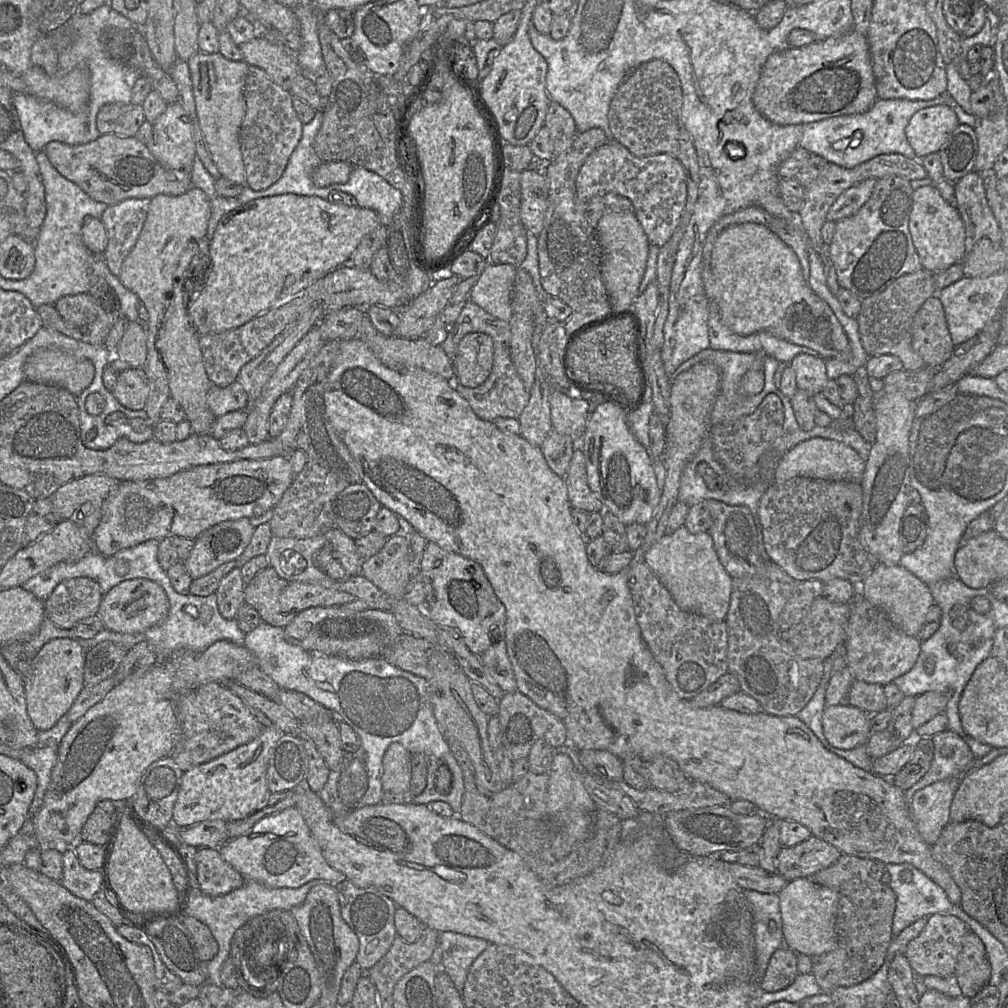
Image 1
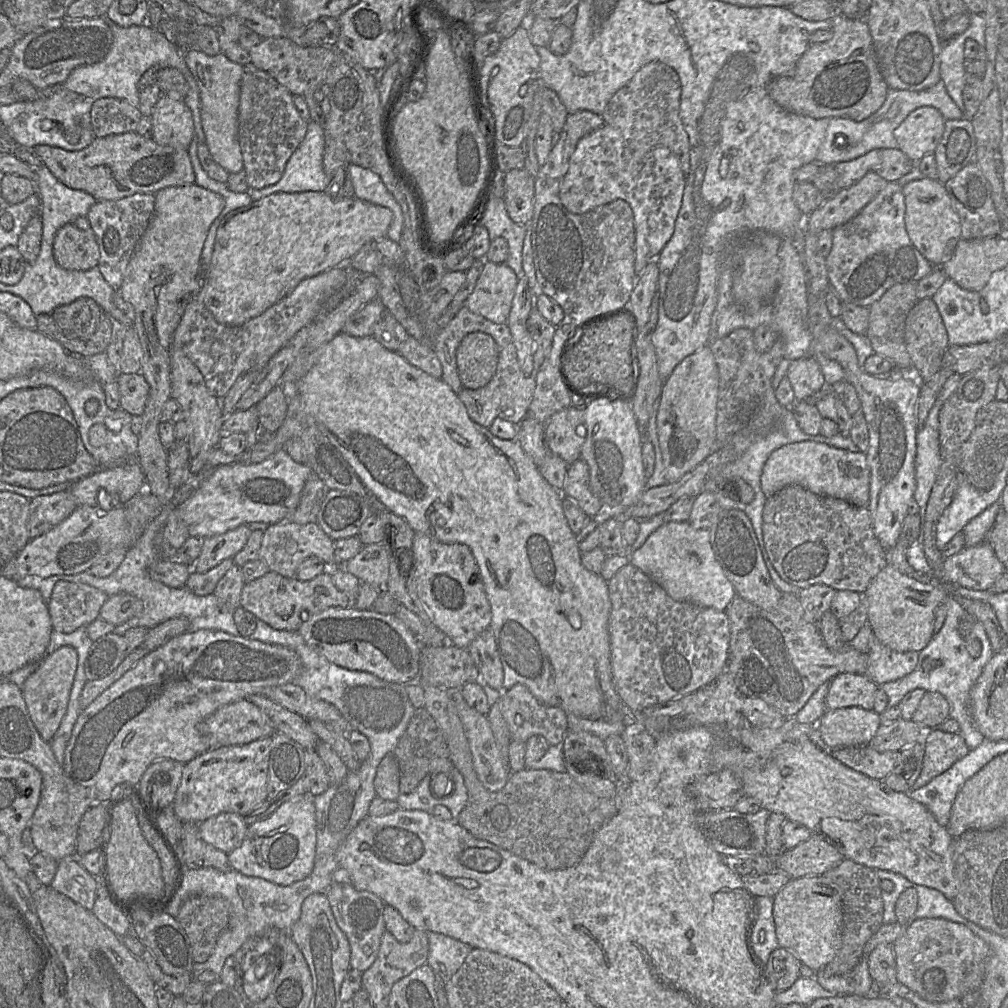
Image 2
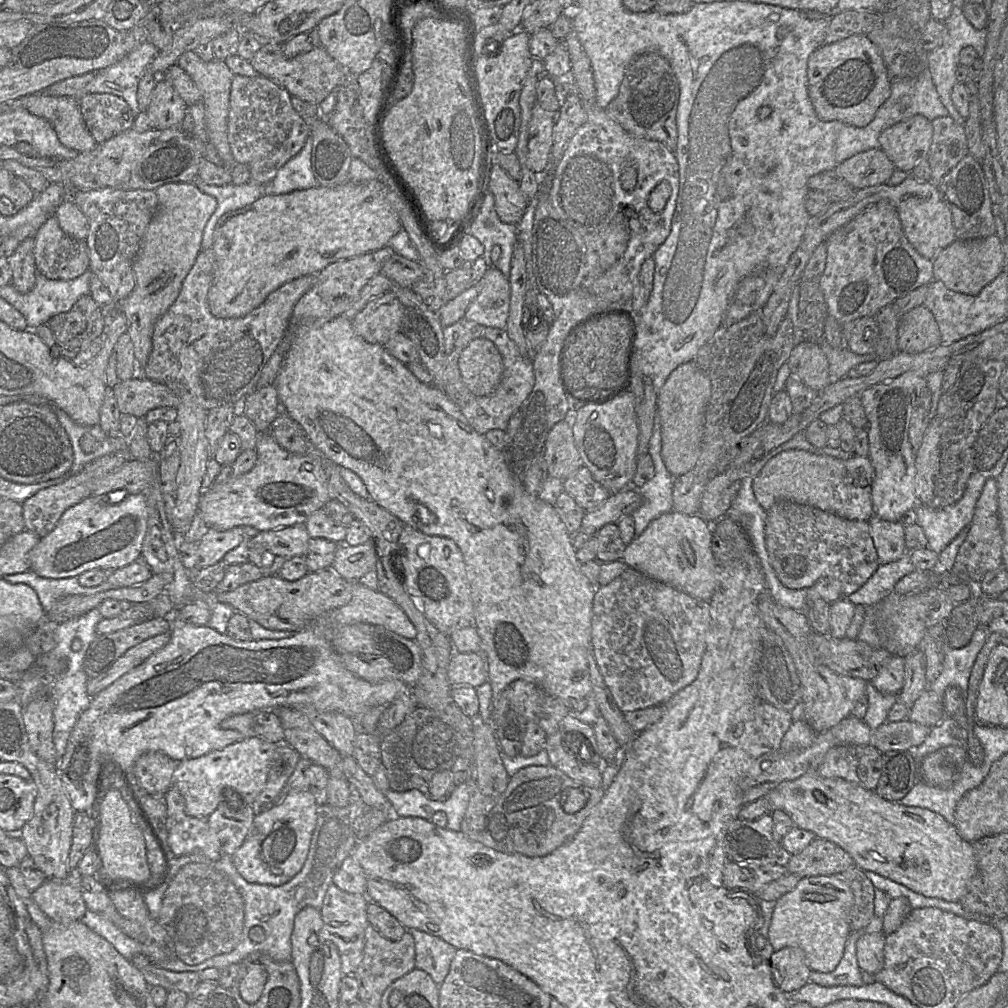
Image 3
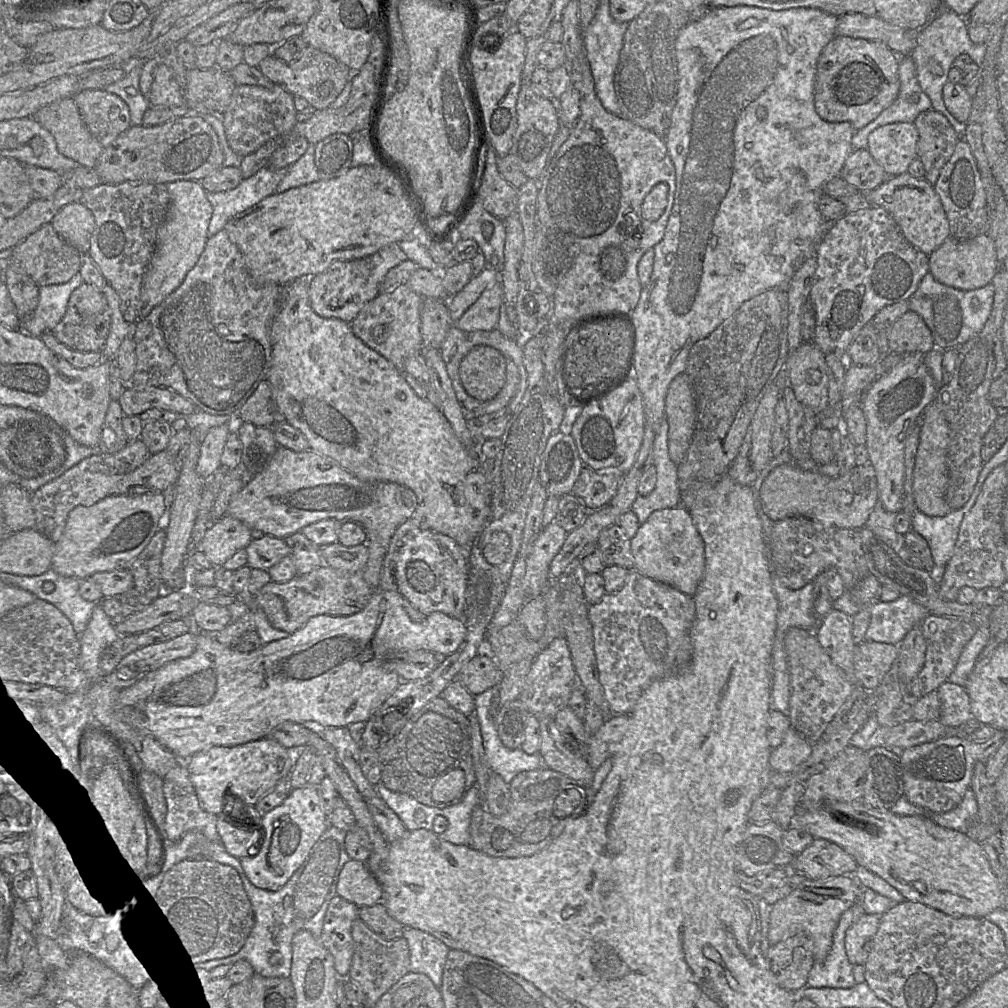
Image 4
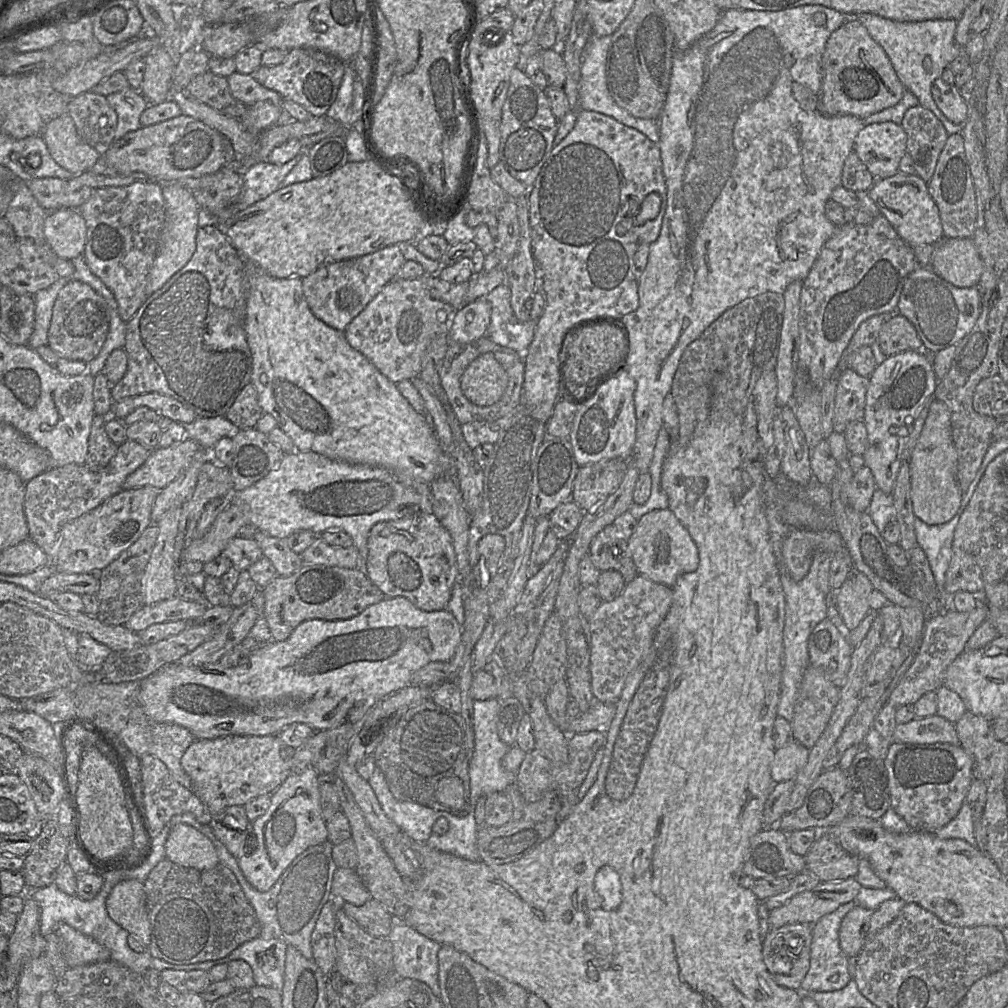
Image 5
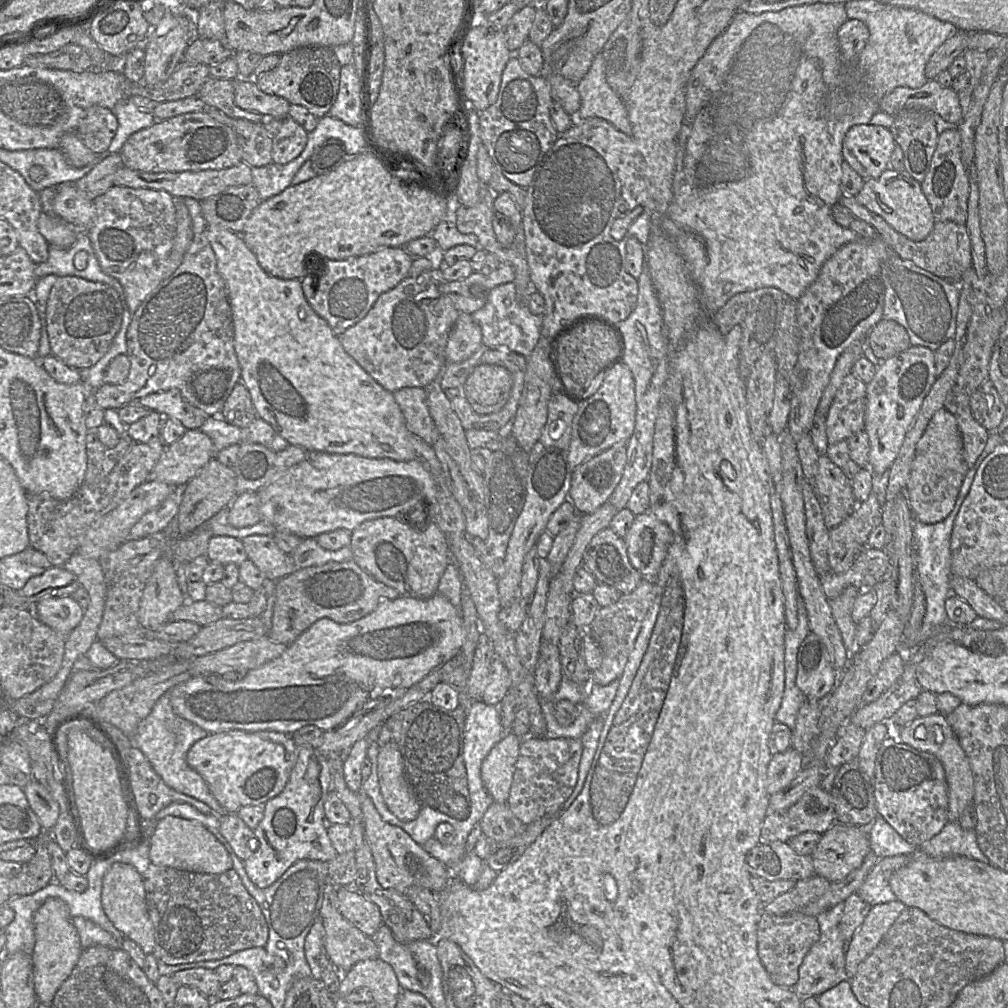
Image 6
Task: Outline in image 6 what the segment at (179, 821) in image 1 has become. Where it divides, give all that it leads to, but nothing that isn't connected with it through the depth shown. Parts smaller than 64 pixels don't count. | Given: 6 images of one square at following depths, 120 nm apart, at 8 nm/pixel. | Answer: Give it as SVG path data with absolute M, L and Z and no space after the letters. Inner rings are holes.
M229 730L198 740L187 752L186 761L204 779L223 809L236 813L244 806L264 805L281 793L289 781L296 754L297 746L290 734Z

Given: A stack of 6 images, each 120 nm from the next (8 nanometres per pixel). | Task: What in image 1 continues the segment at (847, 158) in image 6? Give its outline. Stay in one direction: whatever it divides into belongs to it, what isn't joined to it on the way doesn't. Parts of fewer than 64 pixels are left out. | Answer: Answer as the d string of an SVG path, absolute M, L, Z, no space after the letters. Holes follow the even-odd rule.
M947 105L925 107L910 118L905 135L918 158L938 152L960 124L955 111Z

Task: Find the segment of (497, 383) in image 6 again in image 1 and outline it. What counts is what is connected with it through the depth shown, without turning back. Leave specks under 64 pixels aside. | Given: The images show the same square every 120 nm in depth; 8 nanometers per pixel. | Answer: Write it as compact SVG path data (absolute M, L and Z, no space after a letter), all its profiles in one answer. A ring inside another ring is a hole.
M481 332L466 334L458 345L453 366L454 383L476 388L489 377L494 359L492 338Z

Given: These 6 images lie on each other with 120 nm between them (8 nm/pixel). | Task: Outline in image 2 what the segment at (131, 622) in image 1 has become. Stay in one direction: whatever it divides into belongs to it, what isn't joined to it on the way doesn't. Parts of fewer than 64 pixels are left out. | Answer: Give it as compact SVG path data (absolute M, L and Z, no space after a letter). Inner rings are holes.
M118 593L109 596L100 608L99 618L118 626L143 611L143 602L137 597Z

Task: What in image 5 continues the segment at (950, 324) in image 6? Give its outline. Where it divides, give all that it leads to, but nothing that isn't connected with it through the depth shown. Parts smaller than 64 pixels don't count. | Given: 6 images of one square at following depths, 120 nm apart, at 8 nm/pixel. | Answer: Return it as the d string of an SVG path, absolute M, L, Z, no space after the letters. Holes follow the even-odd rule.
M918 265L904 281L896 312L913 324L925 352L936 353L949 346L956 346L972 330L981 311L982 298L977 287L956 287L930 267Z

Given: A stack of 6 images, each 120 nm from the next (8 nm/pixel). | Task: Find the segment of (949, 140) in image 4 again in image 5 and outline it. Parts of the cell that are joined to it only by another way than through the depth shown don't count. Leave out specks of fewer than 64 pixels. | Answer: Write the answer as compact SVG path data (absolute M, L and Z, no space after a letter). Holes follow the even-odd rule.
M920 105L911 107L905 112L901 126L907 135L907 152L912 157L916 174L928 183L933 176L939 155L949 134L936 115Z

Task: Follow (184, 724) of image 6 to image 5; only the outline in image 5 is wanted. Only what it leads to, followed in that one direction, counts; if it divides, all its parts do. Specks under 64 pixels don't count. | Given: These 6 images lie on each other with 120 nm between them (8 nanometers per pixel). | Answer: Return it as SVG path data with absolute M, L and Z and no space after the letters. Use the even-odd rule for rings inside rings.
M171 723L152 725L149 754L161 760L173 779L187 789L192 781L181 766L181 758L191 743L196 740L189 730Z

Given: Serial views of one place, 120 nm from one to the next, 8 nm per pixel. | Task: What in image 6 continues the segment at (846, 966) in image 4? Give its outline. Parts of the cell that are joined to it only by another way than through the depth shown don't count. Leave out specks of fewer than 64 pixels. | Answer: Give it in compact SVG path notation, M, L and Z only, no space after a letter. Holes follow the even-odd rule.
M844 901L822 912L816 918L819 923L820 937L813 944L799 967L799 978L794 986L801 997L817 997L847 979L845 970L845 954L849 943L840 932L840 921L844 910Z

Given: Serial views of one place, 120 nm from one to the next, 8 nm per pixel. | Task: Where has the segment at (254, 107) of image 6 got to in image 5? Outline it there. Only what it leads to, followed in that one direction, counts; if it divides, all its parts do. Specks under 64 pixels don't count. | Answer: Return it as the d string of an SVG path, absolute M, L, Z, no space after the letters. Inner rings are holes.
M235 71L227 77L227 80L232 96L246 106L259 101L269 101L276 106L282 107L284 102L282 96L276 91L259 84L251 74L242 74Z

